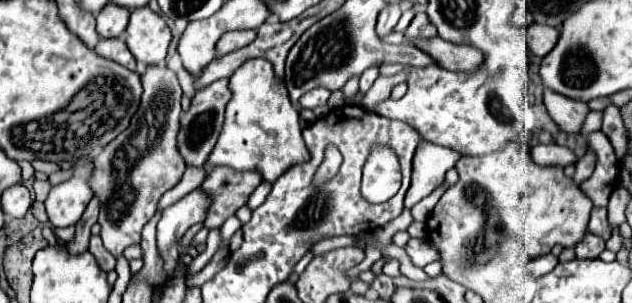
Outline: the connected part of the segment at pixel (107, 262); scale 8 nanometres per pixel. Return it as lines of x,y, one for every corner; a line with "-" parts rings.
92,236
92,238
90,238
90,248
88,248
88,252
96,258
98,266
100,266
103,271
107,272
115,268
116,259
112,258
112,254
102,246
100,236

